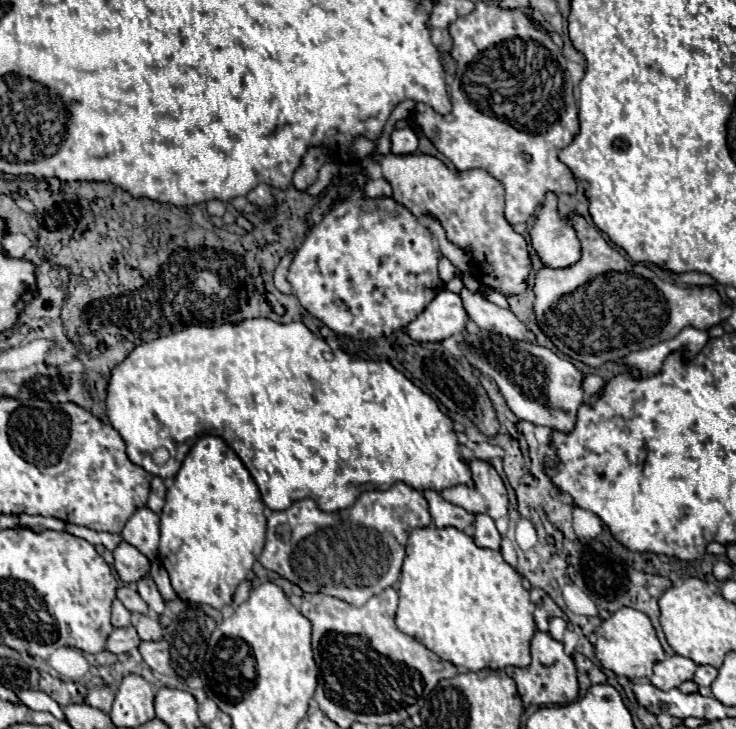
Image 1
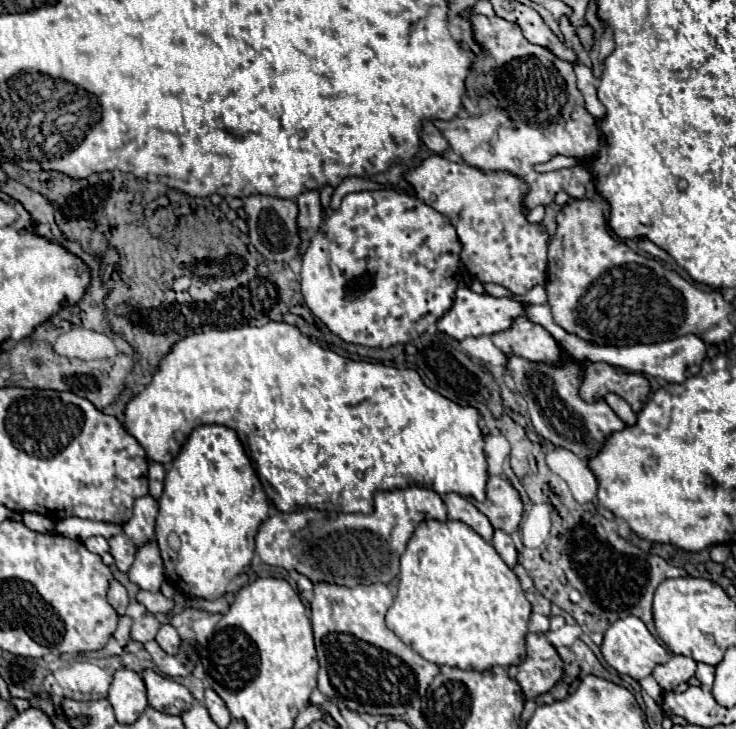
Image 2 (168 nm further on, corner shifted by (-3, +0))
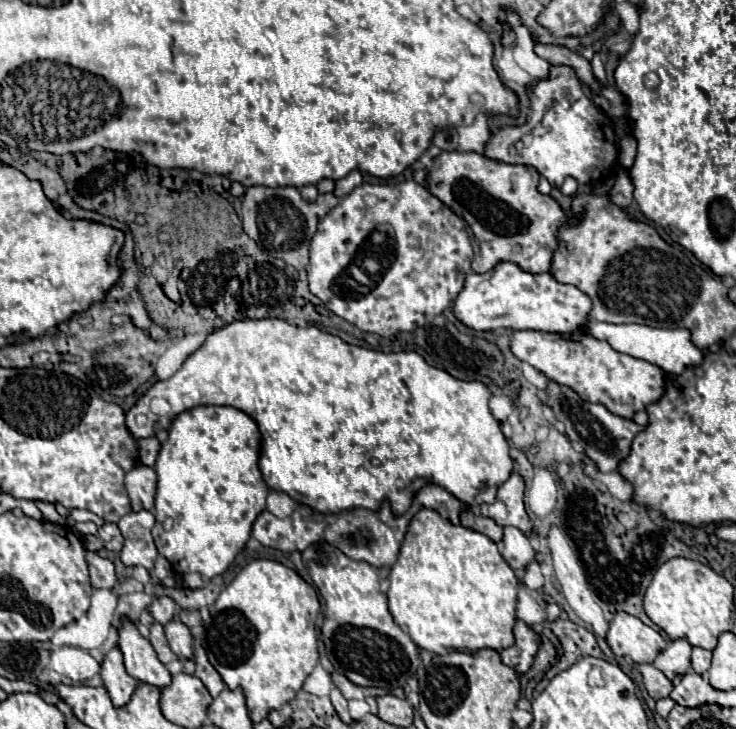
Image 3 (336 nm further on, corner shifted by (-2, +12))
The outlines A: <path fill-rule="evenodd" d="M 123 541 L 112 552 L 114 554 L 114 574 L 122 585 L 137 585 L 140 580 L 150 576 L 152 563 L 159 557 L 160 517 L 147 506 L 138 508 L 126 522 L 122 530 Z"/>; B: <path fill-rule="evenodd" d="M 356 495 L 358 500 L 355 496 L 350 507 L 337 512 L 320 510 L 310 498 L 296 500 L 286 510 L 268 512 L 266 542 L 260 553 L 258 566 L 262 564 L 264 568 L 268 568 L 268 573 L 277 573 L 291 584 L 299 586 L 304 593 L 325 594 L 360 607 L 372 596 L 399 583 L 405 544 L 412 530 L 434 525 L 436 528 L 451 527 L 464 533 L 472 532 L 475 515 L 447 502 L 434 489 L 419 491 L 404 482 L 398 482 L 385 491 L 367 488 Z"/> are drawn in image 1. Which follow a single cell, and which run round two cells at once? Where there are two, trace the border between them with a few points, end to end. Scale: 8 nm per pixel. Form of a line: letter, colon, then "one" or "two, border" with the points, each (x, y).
A: two, border (123, 541), (134, 545), (152, 562)
B: two, border (422, 491), (421, 493), (427, 502), (429, 516), (433, 524)

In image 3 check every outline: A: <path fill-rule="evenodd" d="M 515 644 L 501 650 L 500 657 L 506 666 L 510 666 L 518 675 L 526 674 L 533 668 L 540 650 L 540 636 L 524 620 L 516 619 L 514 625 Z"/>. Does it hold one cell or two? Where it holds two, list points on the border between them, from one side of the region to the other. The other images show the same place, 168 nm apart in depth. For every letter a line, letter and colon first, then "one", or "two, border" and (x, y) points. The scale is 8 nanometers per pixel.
A: one

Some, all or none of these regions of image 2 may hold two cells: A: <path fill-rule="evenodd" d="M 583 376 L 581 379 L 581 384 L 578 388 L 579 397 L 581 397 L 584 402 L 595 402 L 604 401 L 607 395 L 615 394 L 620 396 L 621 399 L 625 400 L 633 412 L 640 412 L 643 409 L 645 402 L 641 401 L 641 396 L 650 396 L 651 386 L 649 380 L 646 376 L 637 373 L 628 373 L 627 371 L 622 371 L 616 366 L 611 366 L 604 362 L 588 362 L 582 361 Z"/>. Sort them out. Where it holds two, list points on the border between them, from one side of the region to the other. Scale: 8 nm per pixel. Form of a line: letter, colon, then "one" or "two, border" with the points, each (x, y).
A: one

